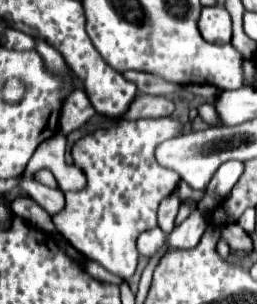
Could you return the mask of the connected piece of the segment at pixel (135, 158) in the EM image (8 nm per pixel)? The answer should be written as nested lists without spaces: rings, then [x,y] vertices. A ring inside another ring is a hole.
[[[172,119],[120,121],[110,129],[82,137],[72,149],[74,163],[86,173],[88,185],[82,191],[66,193],[66,209],[54,215],[52,221],[76,251],[122,279],[130,279],[136,271],[138,235],[158,225],[158,205],[180,181],[174,171],[160,167],[154,159],[156,145],[178,135],[180,129],[180,123]]]

